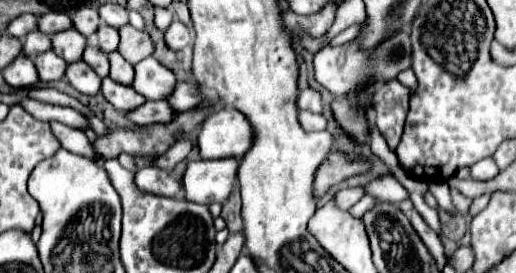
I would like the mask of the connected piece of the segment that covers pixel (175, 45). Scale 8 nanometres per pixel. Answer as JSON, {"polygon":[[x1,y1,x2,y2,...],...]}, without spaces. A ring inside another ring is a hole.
{"polygon":[[175,19,175,21,171,23,171,27,167,29,167,33,165,33,165,41,167,41,167,45,169,45,171,49,179,51,179,49,183,49,183,47,189,45,189,41,191,41,191,31,189,31,189,27,187,27,185,23,181,23,179,19]]}

